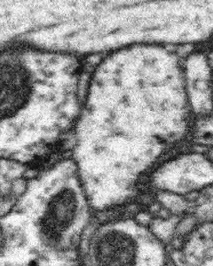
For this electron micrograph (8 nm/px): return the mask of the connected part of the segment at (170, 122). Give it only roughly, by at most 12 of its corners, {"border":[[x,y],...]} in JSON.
{"border":[[109,54],[71,151],[92,212],[139,202],[185,140],[183,57]]}

